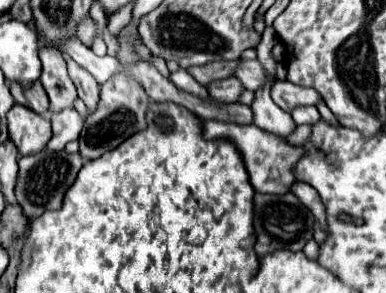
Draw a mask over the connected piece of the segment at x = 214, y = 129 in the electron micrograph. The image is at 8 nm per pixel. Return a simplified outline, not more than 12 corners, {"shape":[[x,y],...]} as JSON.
{"shape":[[203,121],[231,139],[257,193],[285,195],[305,149],[257,125]]}

